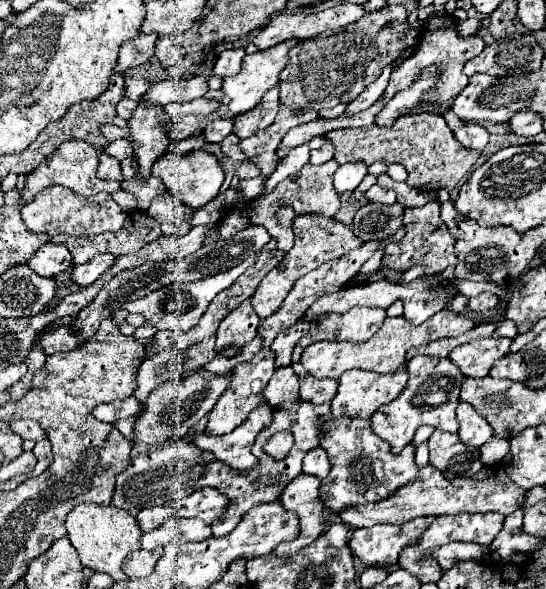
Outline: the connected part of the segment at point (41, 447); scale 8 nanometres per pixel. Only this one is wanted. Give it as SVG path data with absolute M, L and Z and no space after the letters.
M47 439L37 441L33 453L35 453L35 457L37 457L37 465L35 465L35 469L31 471L31 475L41 475L41 473L49 467L49 463L53 461L53 455L51 455L51 443L49 443Z

